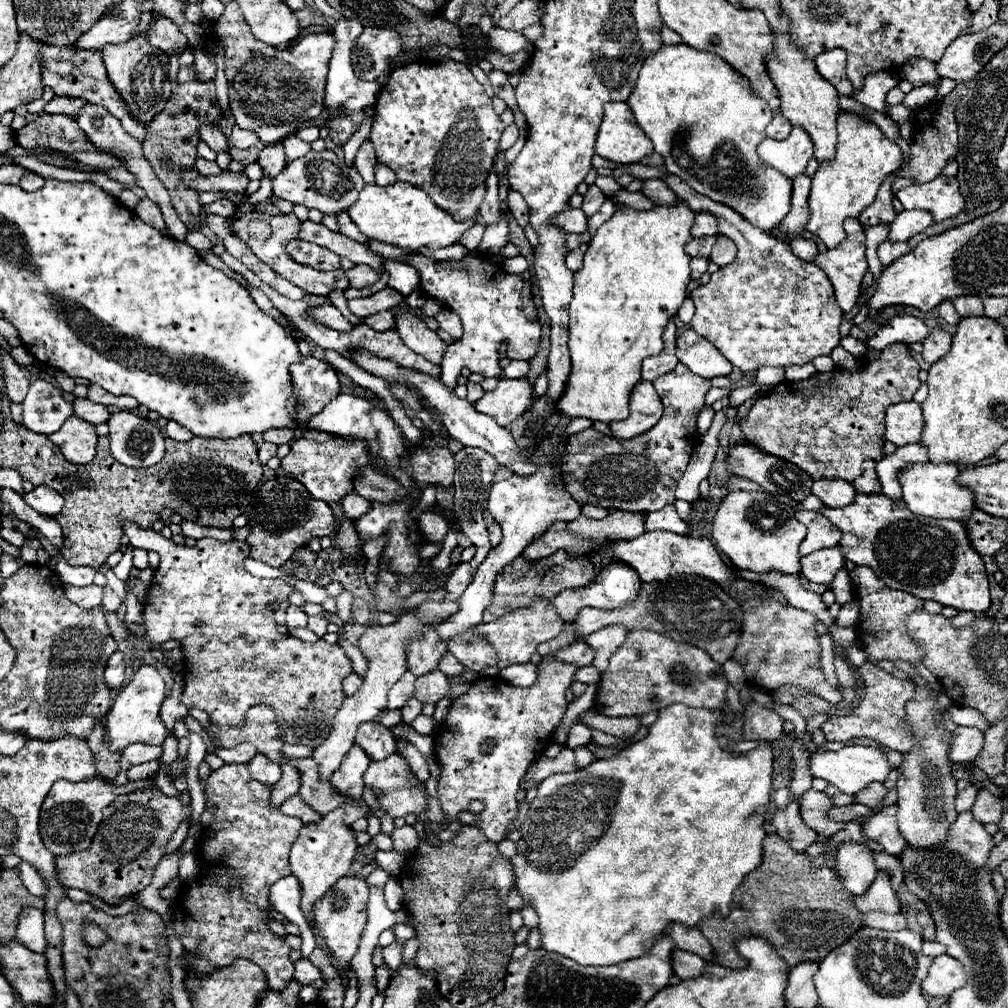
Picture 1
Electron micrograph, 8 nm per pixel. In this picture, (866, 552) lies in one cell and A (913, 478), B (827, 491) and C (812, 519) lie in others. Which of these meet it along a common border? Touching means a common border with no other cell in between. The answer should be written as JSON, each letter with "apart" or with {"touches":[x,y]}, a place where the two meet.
{"A":{"touches":[929,516]},"B":{"touches":[841,507]},"C":{"touches":[831,524]}}

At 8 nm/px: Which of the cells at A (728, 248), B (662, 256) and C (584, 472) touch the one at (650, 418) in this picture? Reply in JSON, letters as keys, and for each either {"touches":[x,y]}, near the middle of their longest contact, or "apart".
{"A":"apart","B":{"touches":[628,404]},"C":{"touches":[654,424]}}

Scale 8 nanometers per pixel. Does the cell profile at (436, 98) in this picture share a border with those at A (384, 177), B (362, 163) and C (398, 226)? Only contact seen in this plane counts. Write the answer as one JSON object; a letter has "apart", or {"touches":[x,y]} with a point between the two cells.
{"A":{"touches":[389,168]},"B":{"touches":[374,150]},"C":{"touches":[434,202]}}

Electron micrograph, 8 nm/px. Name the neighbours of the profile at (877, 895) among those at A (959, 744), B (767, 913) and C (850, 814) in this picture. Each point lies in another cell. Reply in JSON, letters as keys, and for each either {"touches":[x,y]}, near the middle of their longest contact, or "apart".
{"A":"apart","B":{"touches":[855,906]},"C":"apart"}

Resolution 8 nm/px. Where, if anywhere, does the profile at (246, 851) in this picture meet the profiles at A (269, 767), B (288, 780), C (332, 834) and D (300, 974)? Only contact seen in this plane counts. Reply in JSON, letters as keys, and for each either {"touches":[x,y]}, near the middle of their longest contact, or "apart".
{"A":{"touches":[255,778]},"B":{"touches":[270,799]},"C":{"touches":[291,847]},"D":{"touches":[293,971]}}

